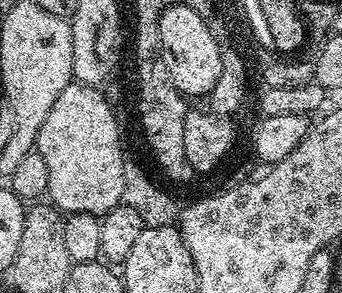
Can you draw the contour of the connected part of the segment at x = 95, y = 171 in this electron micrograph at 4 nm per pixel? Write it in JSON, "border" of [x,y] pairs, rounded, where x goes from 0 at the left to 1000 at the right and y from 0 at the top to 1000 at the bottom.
{"border":[[[196,290],[167,324],[143,392],[132,392],[102,478],[102,509],[143,584],[137,672],[187,730],[298,734],[357,689],[365,502],[354,485],[354,413],[289,314],[275,290]]]}

